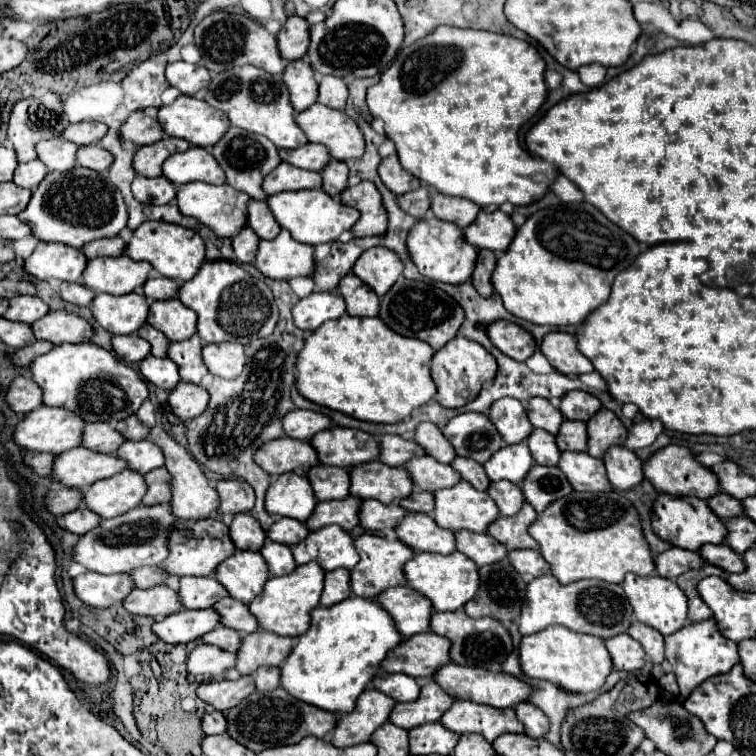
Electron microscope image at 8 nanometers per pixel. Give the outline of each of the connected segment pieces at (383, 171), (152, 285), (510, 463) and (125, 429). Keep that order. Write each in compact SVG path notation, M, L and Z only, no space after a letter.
M390 155L390 157L382 159L382 163L378 167L378 175L380 175L382 183L394 195L402 195L402 193L408 193L408 191L414 191L414 189L420 187L420 181L402 169L396 155Z
M168 277L148 279L142 289L144 289L144 297L148 299L170 299L170 297L176 297L178 293L178 285Z
M518 443L518 445L506 445L498 449L490 457L490 461L484 463L484 469L490 481L506 479L512 483L520 483L522 477L526 477L526 473L530 471L530 465L534 465L534 461L530 457L528 445Z
M134 415L118 421L118 423L116 423L116 429L118 429L118 433L122 433L122 437L124 437L126 441L142 441L142 439L148 437L148 431L150 431L150 429L144 427Z

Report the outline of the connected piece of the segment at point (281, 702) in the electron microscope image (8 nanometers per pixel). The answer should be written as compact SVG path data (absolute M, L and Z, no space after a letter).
M282 687L268 693L254 691L250 697L246 697L246 701L240 701L234 709L230 709L224 715L228 721L226 733L254 753L260 753L262 749L270 749L270 747L292 745L310 735L324 739L324 735L328 735L336 725L332 713L290 697Z

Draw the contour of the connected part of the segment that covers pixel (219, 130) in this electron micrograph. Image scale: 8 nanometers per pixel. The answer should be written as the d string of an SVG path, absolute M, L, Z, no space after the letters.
M180 95L172 105L162 105L156 115L166 135L186 139L194 147L212 147L230 127L226 115L188 95Z

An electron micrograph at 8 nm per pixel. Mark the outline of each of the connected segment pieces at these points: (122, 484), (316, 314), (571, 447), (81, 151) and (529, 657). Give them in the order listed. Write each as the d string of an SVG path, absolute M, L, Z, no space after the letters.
M124 469L114 477L100 479L82 491L84 507L98 513L102 519L118 517L140 505L146 493L146 483L140 473Z
M310 293L308 297L302 297L292 309L294 325L298 325L302 331L314 331L324 321L338 319L344 313L346 303L342 297L338 297L338 293Z
M564 421L556 435L560 451L586 451L586 425L582 421Z
M98 143L78 147L78 153L76 153L76 161L78 161L80 167L94 169L94 171L98 171L98 173L108 171L112 159L114 159L114 157L112 157L106 149L102 149Z
M562 625L546 627L544 631L522 637L518 647L518 659L520 659L520 669L526 677L550 681L570 693L598 691L604 685L606 677L612 673L610 653L606 651L602 639L594 635L574 633Z

